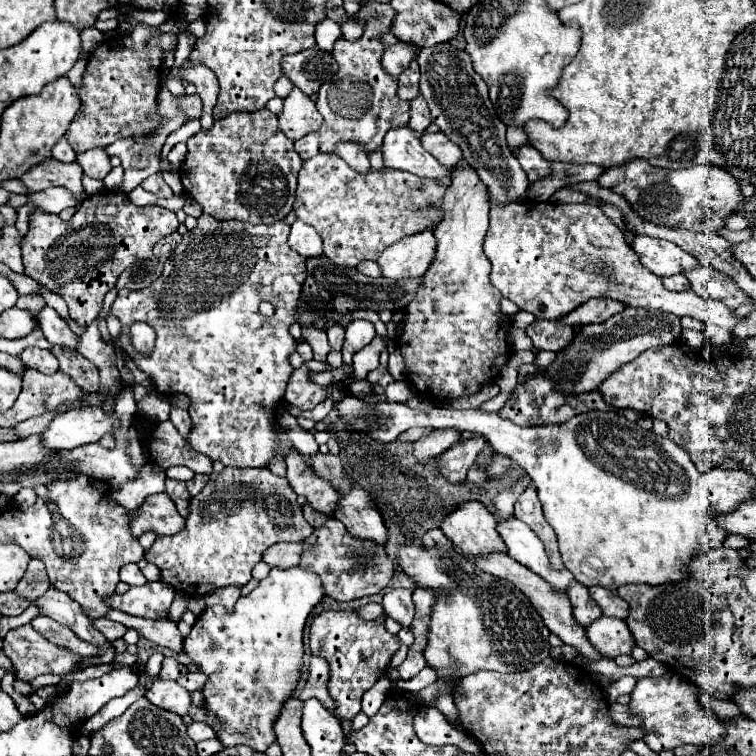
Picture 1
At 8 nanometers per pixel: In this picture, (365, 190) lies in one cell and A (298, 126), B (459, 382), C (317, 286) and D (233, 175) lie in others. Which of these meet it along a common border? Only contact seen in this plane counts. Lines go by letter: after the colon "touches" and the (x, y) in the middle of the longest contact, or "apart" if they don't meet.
A: apart
B: touches (441, 208)
C: touches (336, 263)
D: touches (297, 185)

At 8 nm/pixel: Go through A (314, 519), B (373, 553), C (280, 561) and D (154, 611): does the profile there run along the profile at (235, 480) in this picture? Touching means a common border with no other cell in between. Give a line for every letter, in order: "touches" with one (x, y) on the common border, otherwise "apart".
A: touches (305, 518)
B: touches (309, 536)
C: touches (277, 542)
D: touches (168, 584)

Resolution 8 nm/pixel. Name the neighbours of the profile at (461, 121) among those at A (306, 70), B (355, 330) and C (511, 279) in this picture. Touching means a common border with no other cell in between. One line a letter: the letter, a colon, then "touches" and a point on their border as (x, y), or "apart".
A: apart
B: apart
C: touches (507, 202)

